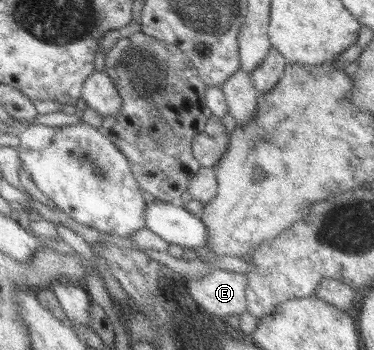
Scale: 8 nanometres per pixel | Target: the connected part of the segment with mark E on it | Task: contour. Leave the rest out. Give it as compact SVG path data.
M215 269L206 277L188 280L186 290L200 311L225 319L245 310L246 275Z

